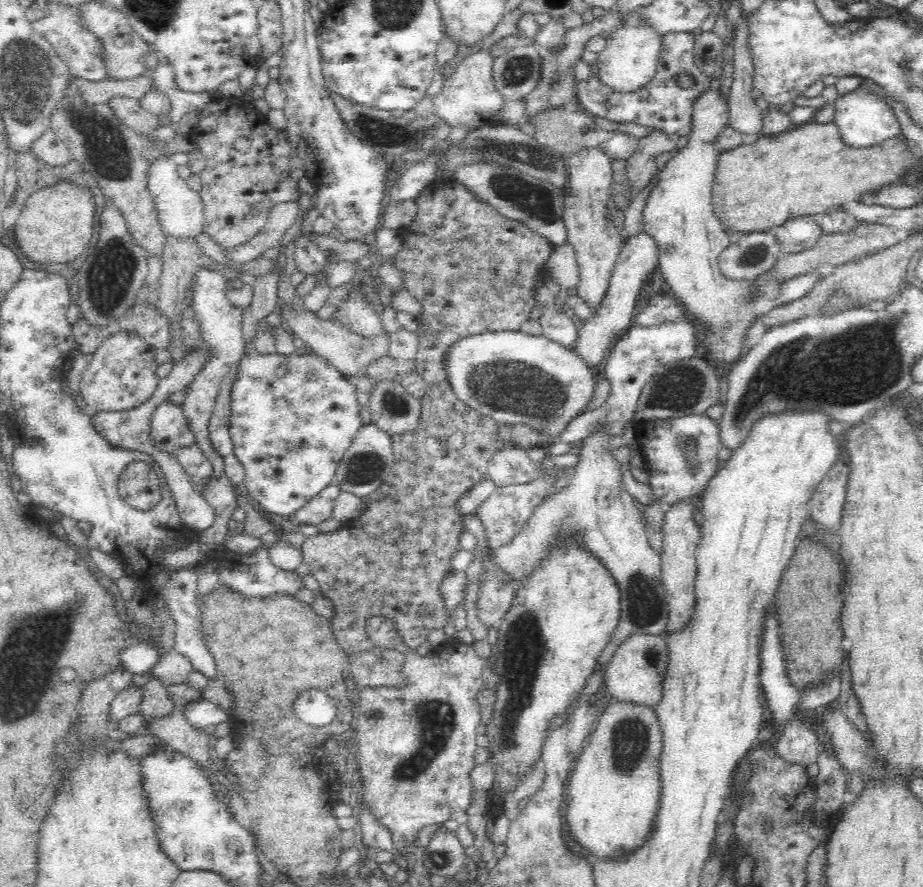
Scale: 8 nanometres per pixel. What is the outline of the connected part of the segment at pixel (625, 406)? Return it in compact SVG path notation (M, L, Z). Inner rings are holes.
M683 318L674 322L662 322L662 324L656 324L656 326L631 326L625 330L615 339L608 361L604 362L601 367L610 383L611 393L609 397L596 409L574 418L559 440L570 445L580 445L584 440L595 435L608 435L608 437L626 438L627 442L631 436L631 428L637 422L635 414L638 412L640 394L642 394L644 385L649 381L649 378L658 372L662 364L668 364L676 360L686 360L686 358L696 357L700 354L701 338L697 336L695 327L696 325L692 324L687 318Z

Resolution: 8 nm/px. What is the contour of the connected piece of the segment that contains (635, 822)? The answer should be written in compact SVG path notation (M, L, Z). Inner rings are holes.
M611 699L575 760L566 787L565 819L570 835L596 857L617 857L636 850L650 834L662 792L659 760L663 749L661 724L655 709L644 703Z

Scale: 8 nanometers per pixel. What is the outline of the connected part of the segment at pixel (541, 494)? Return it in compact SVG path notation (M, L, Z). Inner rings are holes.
M550 470L542 472L538 478L526 484L492 487L488 500L485 500L476 510L482 517L488 548L497 549L500 545L508 544L517 533L524 528L533 511L548 498L548 491L556 481L555 474Z

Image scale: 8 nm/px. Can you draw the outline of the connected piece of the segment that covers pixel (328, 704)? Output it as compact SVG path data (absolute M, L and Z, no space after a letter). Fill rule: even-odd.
M310 688L296 696L293 706L296 716L306 725L320 729L332 728L336 714L336 704L324 689Z

